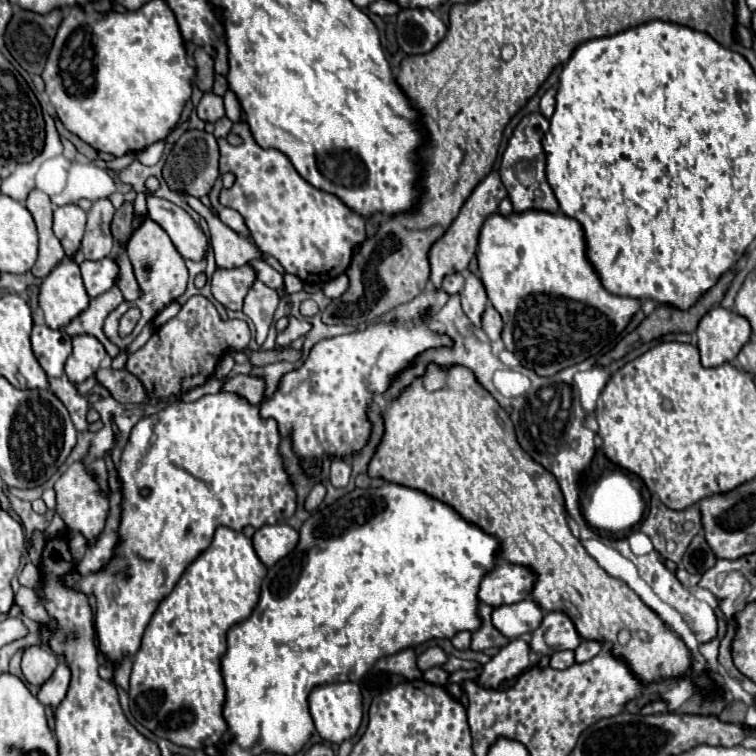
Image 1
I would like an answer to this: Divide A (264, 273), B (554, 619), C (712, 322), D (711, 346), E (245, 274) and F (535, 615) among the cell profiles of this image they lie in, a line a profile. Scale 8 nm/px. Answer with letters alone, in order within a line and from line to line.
A
B
C D
E
F

